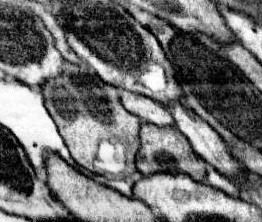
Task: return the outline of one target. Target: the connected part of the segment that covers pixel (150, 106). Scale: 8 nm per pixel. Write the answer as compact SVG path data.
M122 90L120 98L122 98L124 108L128 112L132 112L134 116L138 116L142 122L150 122L156 126L174 126L174 118L162 104L158 104L146 96L128 92L128 90Z

